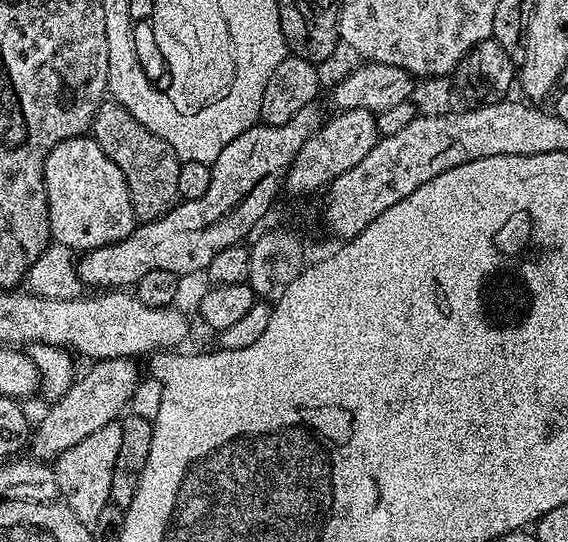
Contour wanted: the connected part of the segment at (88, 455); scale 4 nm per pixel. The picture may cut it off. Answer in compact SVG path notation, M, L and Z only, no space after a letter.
M120 422L103 425L91 437L83 437L79 445L71 445L52 464L55 477L59 481L60 498L65 506L79 517L79 521L93 524L105 506L111 503L111 473L115 473L115 456L123 445L123 429Z

